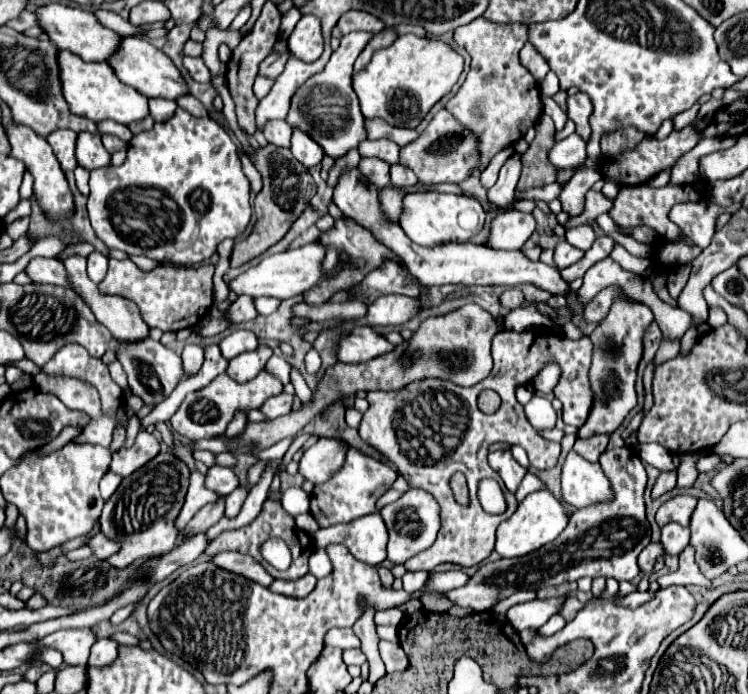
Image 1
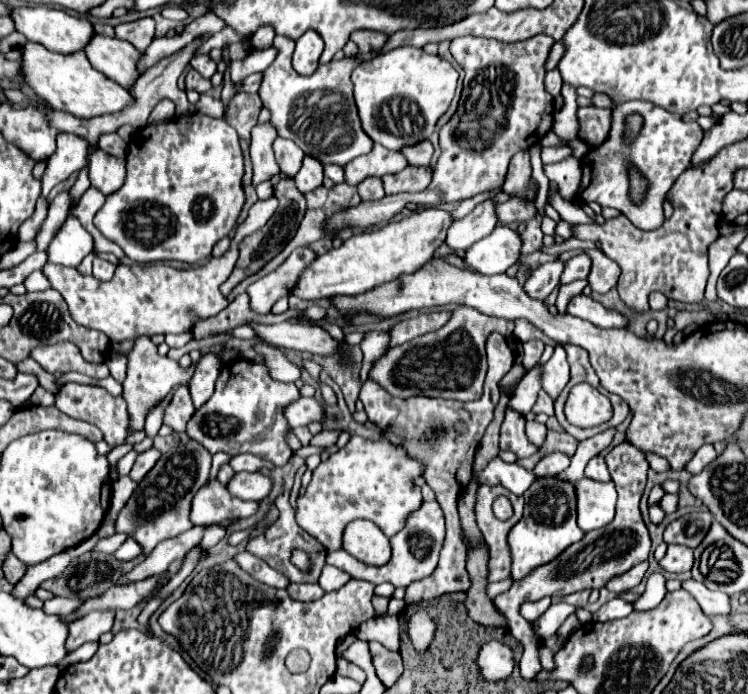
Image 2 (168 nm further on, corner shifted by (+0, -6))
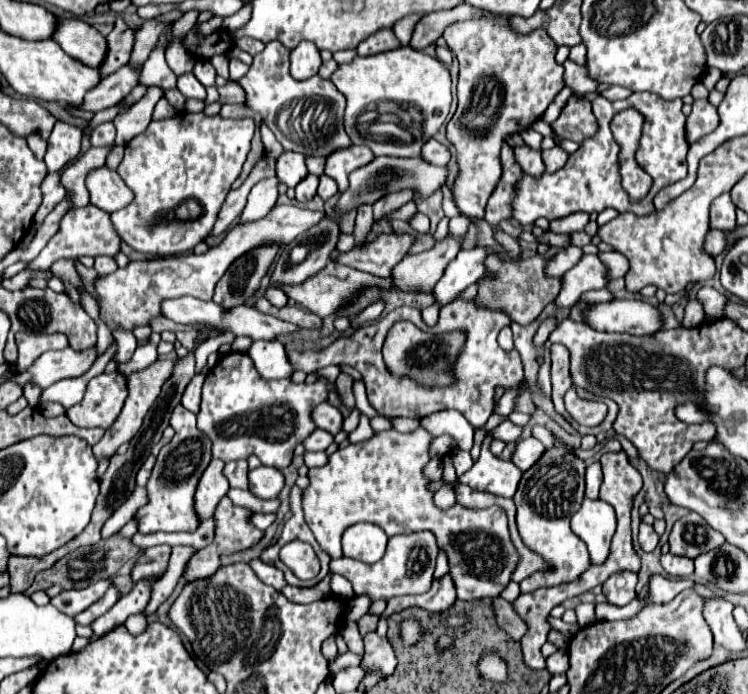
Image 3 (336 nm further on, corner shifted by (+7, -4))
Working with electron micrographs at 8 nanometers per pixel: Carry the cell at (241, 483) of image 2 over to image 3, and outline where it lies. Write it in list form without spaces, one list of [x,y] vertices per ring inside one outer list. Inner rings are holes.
[[[261,466],[261,468],[249,472],[249,484],[251,484],[251,492],[255,496],[259,496],[259,498],[277,498],[279,492],[285,486],[285,476],[277,468]]]

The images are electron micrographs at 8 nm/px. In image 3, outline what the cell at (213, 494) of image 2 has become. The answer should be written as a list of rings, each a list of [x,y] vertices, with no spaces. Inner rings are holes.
[[[231,488],[227,492],[227,496],[233,500],[233,504],[237,506],[245,506],[253,512],[277,512],[279,506],[281,506],[281,500],[275,498],[275,500],[261,500],[257,496],[253,496],[249,490],[237,490],[237,488]]]

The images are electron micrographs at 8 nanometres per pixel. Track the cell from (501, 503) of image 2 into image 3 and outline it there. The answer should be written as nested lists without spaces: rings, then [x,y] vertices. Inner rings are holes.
[[[419,426],[415,432],[401,434],[401,432],[379,432],[367,442],[349,444],[345,448],[339,448],[335,454],[329,456],[329,462],[321,468],[313,468],[309,472],[309,488],[303,490],[303,510],[305,520],[315,534],[315,540],[319,546],[331,556],[341,558],[341,536],[343,530],[357,522],[371,522],[385,530],[385,534],[397,536],[397,534],[409,534],[409,532],[421,532],[429,530],[437,538],[437,548],[447,554],[449,560],[449,576],[457,588],[459,600],[481,600],[483,598],[483,582],[511,582],[511,574],[517,568],[517,550],[511,542],[509,528],[507,528],[507,516],[499,506],[473,510],[465,508],[461,504],[451,506],[449,510],[441,510],[433,504],[433,490],[429,490],[431,480],[423,474],[423,468],[427,466],[429,458],[429,446],[435,436],[431,436],[423,426]]]

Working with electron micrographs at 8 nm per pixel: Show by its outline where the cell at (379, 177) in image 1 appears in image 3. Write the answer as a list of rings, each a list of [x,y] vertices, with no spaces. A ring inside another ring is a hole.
[[[359,206],[357,210],[357,222],[355,222],[355,246],[363,246],[367,242],[367,234],[373,226],[373,210],[371,206]]]

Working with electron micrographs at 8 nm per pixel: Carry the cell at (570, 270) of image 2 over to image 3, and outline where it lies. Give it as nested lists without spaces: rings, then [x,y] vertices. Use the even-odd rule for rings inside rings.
[[[585,254],[573,270],[563,274],[563,288],[559,296],[555,298],[557,310],[571,308],[583,292],[587,290],[599,290],[609,284],[609,276],[605,270],[605,264],[595,254]]]

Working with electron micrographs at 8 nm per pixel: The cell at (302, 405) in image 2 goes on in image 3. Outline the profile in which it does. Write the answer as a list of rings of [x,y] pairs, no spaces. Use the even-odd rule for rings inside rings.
[[[323,402],[319,404],[315,410],[313,410],[313,420],[319,428],[323,430],[329,430],[333,436],[341,432],[341,426],[343,426],[343,414],[339,412],[339,408]]]

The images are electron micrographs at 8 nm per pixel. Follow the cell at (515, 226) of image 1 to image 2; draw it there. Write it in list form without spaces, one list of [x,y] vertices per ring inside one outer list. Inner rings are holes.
[[[498,224],[486,238],[468,248],[464,260],[484,276],[506,272],[520,258],[522,238],[506,224]]]

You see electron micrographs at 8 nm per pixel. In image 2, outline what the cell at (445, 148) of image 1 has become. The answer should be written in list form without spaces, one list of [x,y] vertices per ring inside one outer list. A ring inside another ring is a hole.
[[[406,166],[402,172],[382,176],[386,194],[398,192],[422,192],[432,178],[432,166]]]

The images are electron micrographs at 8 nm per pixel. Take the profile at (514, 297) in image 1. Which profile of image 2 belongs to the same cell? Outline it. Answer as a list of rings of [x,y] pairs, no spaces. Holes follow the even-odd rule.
[[[554,260],[554,262],[546,262],[542,264],[538,270],[534,270],[530,274],[530,278],[524,284],[524,292],[528,296],[532,296],[534,300],[546,300],[546,296],[558,286],[560,282],[560,274],[564,270],[564,262]]]

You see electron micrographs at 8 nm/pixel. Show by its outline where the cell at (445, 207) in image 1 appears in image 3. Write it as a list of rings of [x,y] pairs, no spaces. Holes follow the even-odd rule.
[[[381,234],[375,242],[367,242],[361,248],[355,246],[351,252],[341,254],[337,262],[379,278],[389,278],[393,266],[407,254],[411,244],[413,236],[409,234]]]

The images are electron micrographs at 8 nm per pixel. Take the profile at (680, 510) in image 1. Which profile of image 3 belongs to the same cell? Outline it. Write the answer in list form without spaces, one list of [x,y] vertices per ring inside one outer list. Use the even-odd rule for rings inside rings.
[[[689,512],[681,520],[675,522],[671,534],[669,534],[669,544],[671,552],[677,556],[687,556],[687,558],[697,558],[697,554],[705,554],[709,550],[717,550],[721,544],[727,540],[723,538],[721,532],[713,530],[699,514]]]

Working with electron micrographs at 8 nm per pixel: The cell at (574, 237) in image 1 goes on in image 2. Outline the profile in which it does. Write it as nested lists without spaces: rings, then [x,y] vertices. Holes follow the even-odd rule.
[[[590,248],[586,250],[586,254],[592,260],[592,268],[588,274],[588,286],[592,288],[592,292],[604,294],[610,288],[614,288],[620,276],[620,266],[608,256],[604,256],[604,252],[600,252],[598,248]]]

